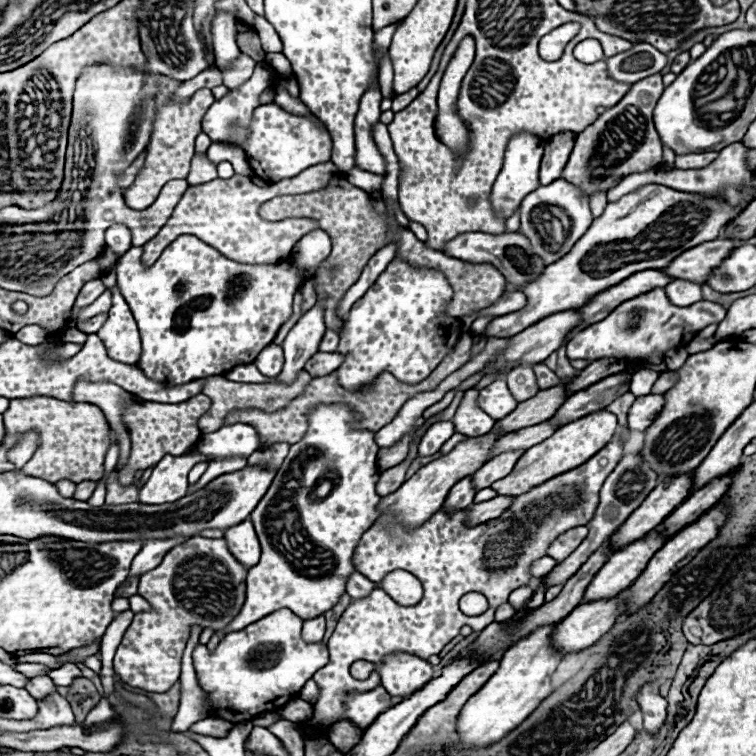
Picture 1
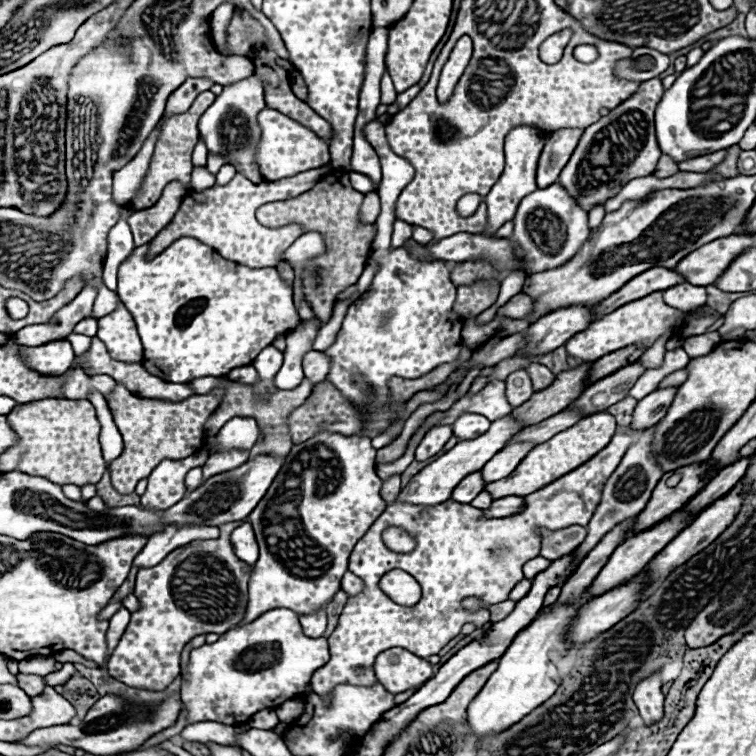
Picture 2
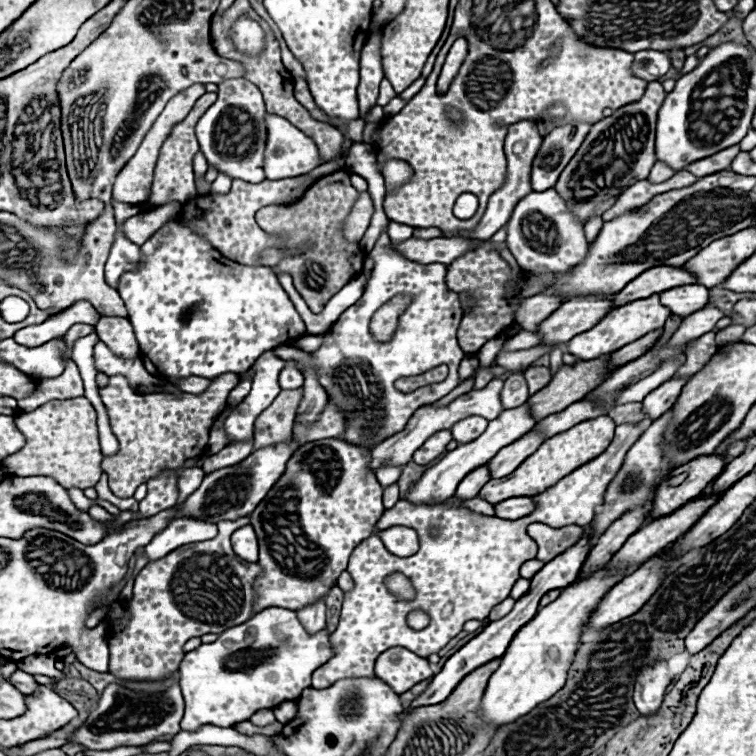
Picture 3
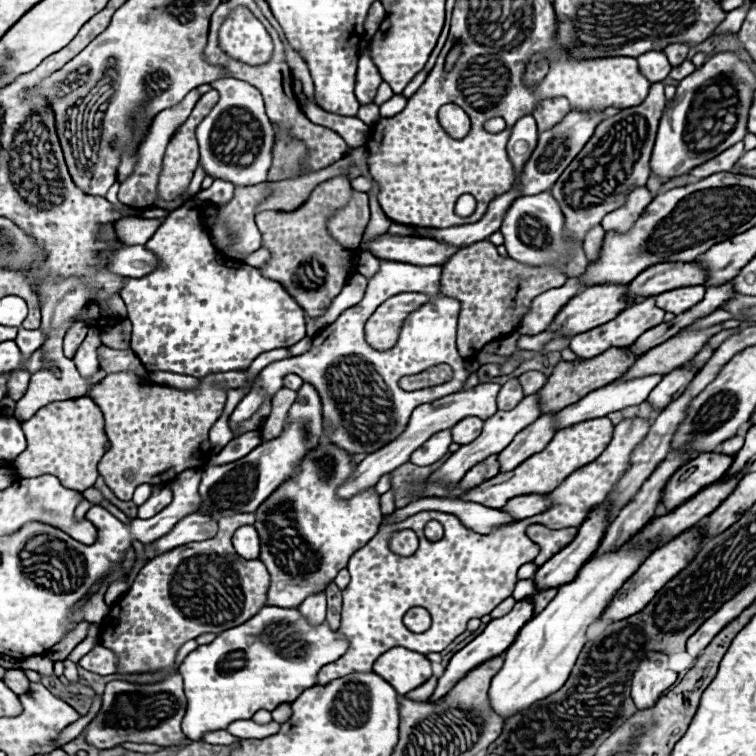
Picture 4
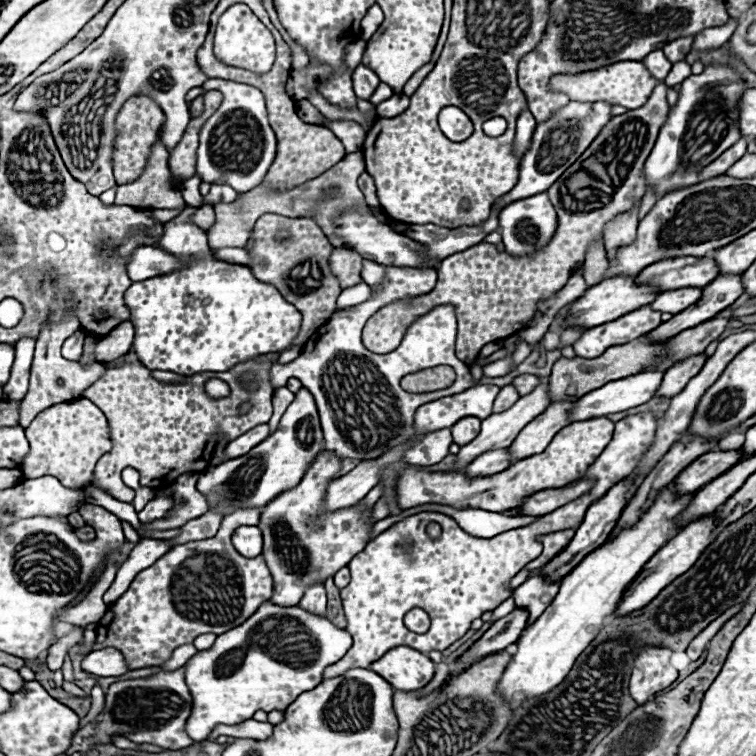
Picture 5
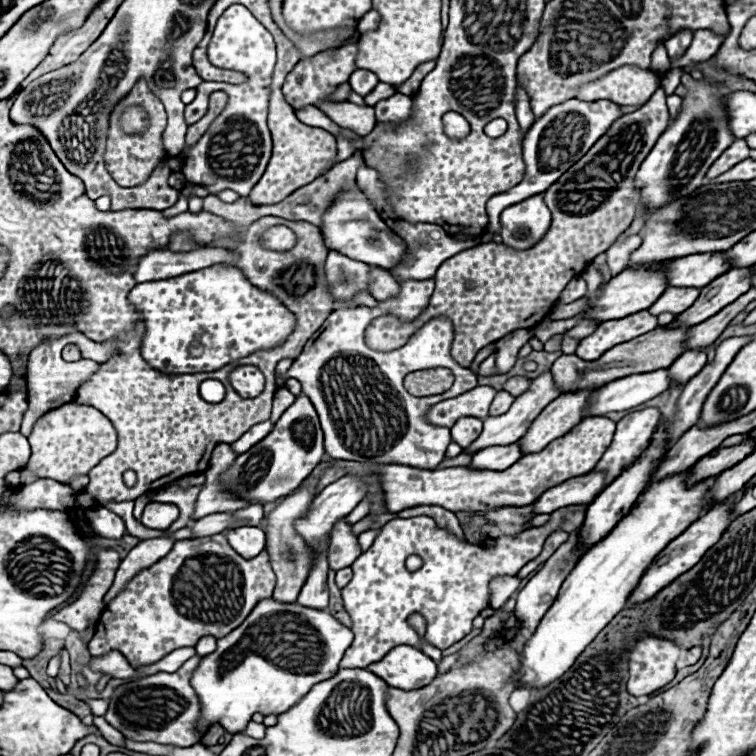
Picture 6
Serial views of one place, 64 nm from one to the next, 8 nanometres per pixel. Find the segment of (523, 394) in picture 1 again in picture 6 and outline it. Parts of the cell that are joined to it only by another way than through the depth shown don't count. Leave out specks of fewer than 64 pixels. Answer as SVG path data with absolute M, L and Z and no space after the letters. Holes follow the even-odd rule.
M500 390L496 394L492 406L490 406L490 416L500 416L502 412L506 412L510 408L512 402L514 402L514 396L510 392L506 392L506 390Z

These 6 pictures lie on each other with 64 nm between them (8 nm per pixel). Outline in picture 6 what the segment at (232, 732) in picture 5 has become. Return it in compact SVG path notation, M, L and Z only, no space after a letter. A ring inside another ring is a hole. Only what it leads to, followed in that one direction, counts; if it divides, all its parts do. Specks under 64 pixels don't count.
M248 722L246 728L240 734L246 734L250 738L262 738L266 734L266 726L264 724L258 724L258 722ZM213 724L202 737L201 743L205 746L216 745L217 740L225 733L227 733L227 731L220 724Z

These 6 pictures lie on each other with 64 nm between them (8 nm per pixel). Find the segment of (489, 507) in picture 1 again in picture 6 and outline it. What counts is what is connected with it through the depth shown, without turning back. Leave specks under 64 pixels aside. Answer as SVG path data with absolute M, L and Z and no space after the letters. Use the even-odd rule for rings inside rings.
M590 472L578 478L570 478L560 486L548 488L542 496L534 500L534 514L550 514L558 508L572 504L590 504L604 486L602 472Z

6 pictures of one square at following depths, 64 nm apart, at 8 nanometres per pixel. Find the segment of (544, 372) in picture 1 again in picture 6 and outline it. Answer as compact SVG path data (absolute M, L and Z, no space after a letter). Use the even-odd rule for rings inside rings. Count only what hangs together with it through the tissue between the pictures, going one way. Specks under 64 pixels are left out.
M514 376L506 382L506 390L514 396L520 396L522 392L528 390L528 384L530 384L530 378L524 378L524 376Z

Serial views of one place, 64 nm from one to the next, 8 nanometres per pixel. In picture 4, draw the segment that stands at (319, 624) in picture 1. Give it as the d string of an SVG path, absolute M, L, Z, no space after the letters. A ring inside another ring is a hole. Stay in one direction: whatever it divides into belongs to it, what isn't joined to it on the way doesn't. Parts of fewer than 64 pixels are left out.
M324 592L308 596L298 610L302 612L302 616L306 616L306 620L310 620L310 624L322 624L326 618L326 596Z

